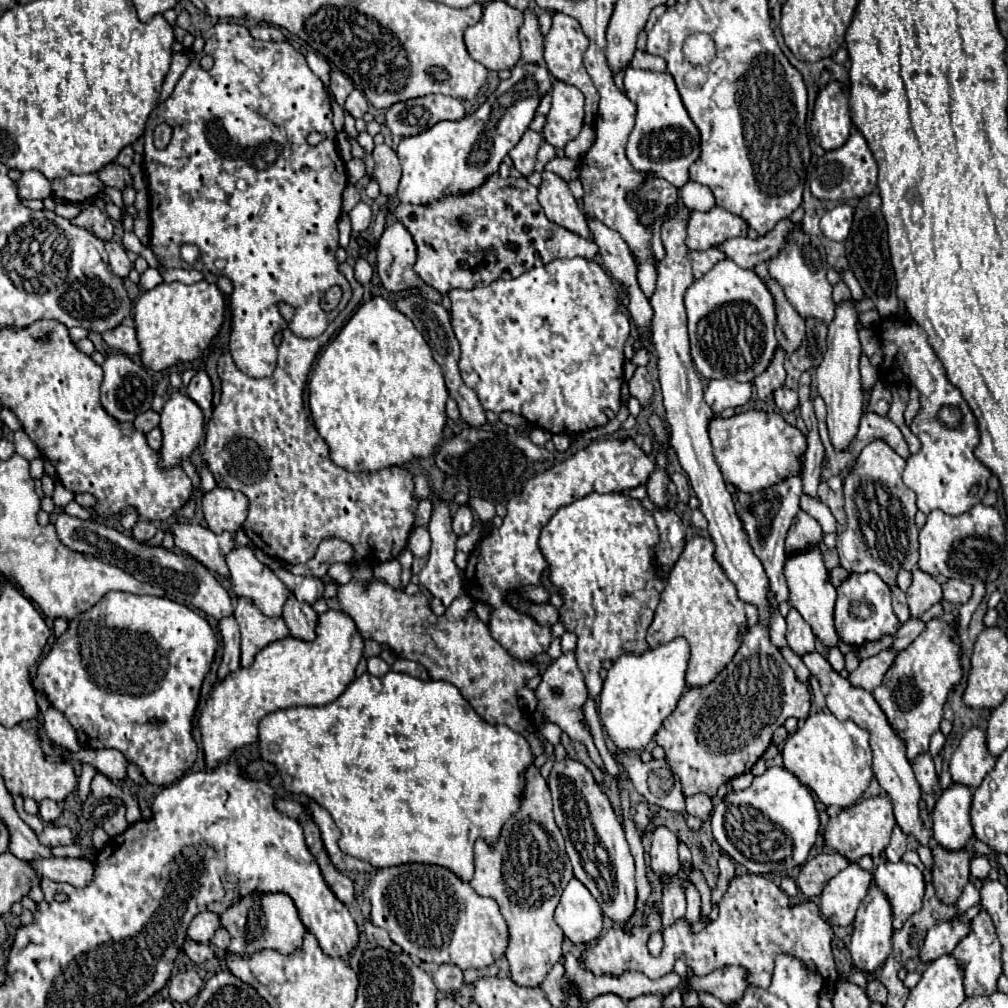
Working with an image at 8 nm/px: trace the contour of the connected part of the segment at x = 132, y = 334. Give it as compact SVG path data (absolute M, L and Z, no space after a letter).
M117 326L117 328L113 328L113 330L107 330L107 332L103 334L103 340L105 340L111 348L121 350L121 352L125 352L125 354L129 354L129 356L141 354L135 328Z

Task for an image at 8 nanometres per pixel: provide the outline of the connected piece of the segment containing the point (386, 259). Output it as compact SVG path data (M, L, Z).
M393 222L385 228L377 246L377 272L383 286L391 292L417 290L421 296L433 302L441 302L439 292L429 288L413 272L417 252L415 242L401 222Z

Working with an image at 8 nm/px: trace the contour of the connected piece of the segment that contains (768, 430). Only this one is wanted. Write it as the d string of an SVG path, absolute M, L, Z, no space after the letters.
M765 410L739 412L727 420L713 418L709 422L709 436L723 478L749 494L777 484L783 476L791 476L807 450L807 438L797 426L787 424L781 414L769 414Z

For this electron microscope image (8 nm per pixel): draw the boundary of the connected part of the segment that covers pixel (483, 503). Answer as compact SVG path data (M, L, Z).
M479 496L471 498L471 500L469 500L469 506L473 506L473 510L479 514L479 518L481 518L483 522L487 522L487 520L491 520L491 518L495 516L495 506L493 506L489 500L483 500L483 498L479 498Z

